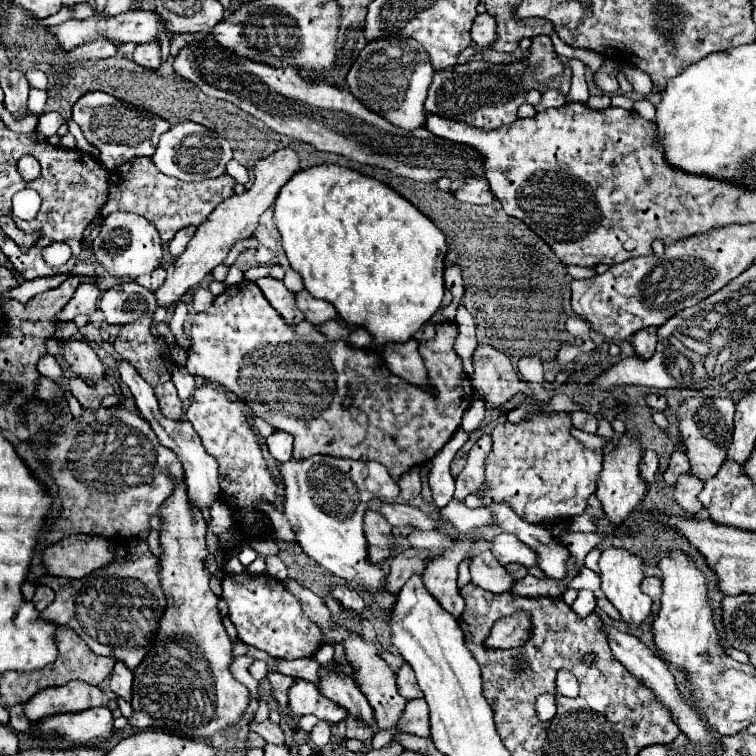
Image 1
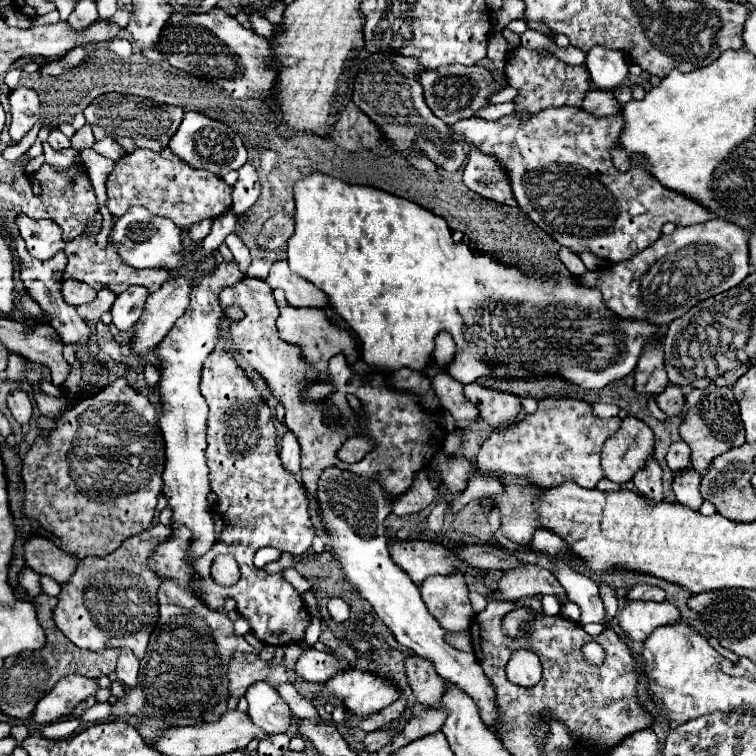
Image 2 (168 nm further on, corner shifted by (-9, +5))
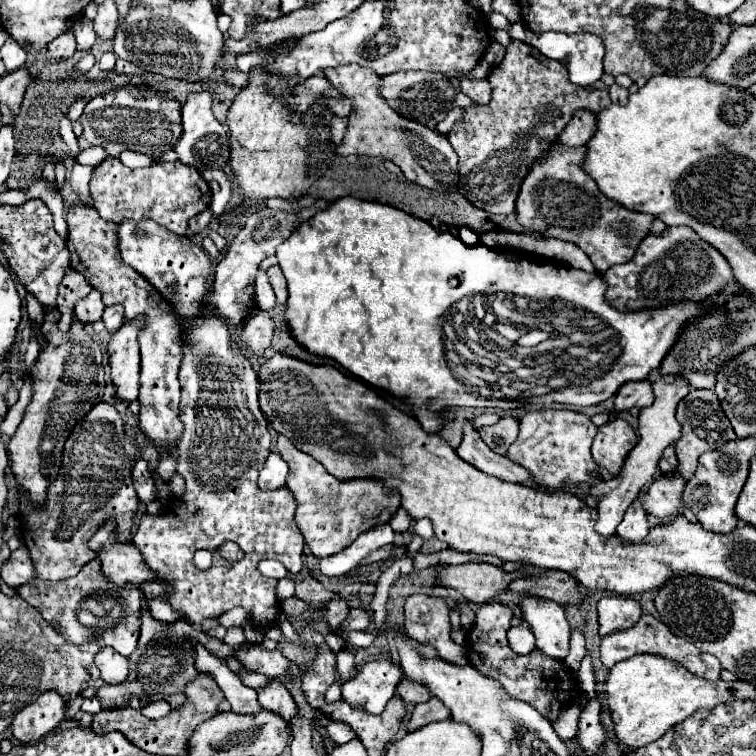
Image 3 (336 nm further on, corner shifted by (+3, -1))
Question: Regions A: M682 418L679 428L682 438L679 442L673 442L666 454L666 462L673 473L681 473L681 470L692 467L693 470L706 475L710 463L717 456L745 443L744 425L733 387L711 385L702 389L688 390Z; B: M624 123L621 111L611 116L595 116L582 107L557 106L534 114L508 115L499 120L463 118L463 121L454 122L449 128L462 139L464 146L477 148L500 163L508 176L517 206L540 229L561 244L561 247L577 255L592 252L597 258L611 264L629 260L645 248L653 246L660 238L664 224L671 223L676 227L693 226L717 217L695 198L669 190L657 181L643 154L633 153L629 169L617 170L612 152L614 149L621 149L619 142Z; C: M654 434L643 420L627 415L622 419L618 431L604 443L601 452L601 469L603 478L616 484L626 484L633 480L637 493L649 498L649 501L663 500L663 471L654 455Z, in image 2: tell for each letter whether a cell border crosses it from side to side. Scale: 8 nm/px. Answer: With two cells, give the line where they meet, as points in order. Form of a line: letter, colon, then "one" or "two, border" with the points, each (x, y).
A: two, border (681, 439), (689, 448), (691, 466)
B: one
C: two, border (653, 455), (633, 475), (632, 479)

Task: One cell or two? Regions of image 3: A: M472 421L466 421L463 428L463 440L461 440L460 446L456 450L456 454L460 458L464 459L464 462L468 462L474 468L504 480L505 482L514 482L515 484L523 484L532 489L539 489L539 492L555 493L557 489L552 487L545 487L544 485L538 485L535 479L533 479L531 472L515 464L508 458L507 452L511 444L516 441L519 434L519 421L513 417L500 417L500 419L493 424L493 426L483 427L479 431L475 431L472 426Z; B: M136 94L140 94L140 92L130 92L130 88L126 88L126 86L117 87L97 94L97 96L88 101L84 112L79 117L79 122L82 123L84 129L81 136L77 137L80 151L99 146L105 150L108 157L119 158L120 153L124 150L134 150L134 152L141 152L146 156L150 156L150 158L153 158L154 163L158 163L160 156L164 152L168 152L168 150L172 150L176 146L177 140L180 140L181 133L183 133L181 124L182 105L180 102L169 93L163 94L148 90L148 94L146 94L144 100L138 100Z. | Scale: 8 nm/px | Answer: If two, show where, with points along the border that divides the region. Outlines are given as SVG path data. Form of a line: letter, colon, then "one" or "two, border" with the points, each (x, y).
A: two, border (479, 431), (479, 437), (492, 450), (498, 454), (506, 455)
B: one

